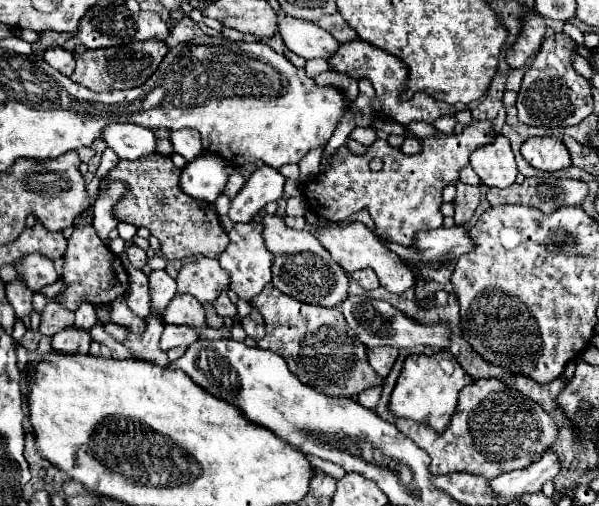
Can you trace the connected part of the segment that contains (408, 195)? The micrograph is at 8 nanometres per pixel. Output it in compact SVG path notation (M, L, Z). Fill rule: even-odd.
M481 121L465 127L465 131L459 135L439 133L437 137L423 139L423 151L419 155L405 155L401 149L391 147L387 139L377 139L363 155L355 155L343 145L335 153L329 171L309 181L303 187L303 195L309 203L309 209L329 221L347 219L349 213L357 213L359 209L367 207L381 239L411 247L419 231L443 225L443 215L439 213L443 203L441 189L447 183L457 183L459 171L469 165L469 155L475 151L475 147L481 147L491 139L491 123ZM373 157L383 161L383 169L379 173L369 169L369 161Z

